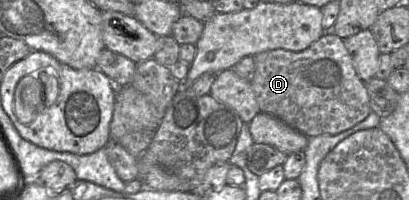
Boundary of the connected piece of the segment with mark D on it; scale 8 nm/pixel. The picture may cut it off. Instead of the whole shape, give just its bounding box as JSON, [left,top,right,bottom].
[251,31,372,137]

